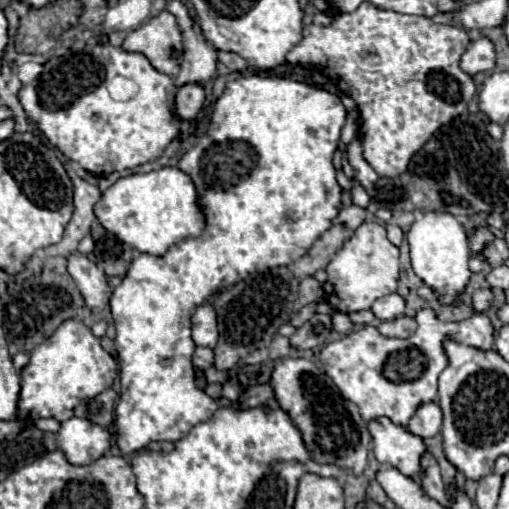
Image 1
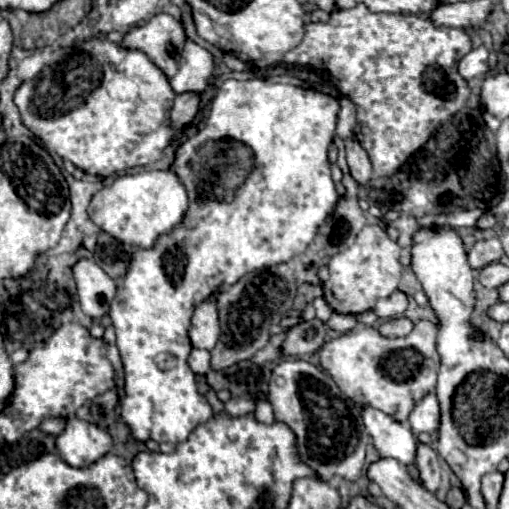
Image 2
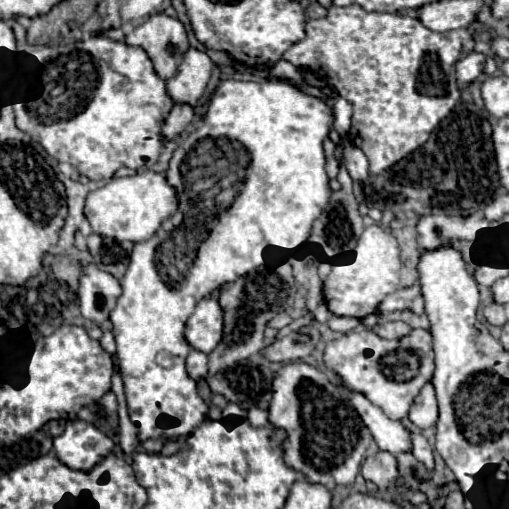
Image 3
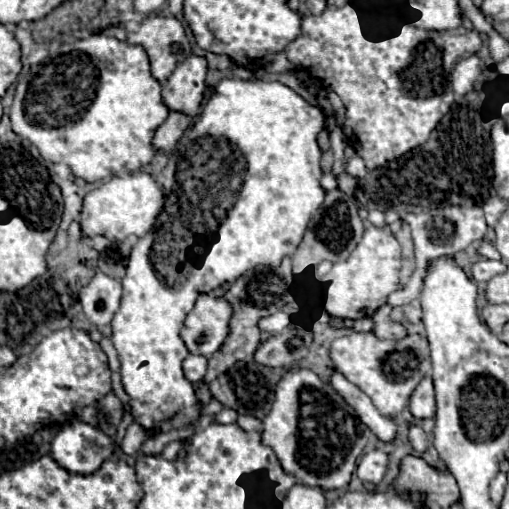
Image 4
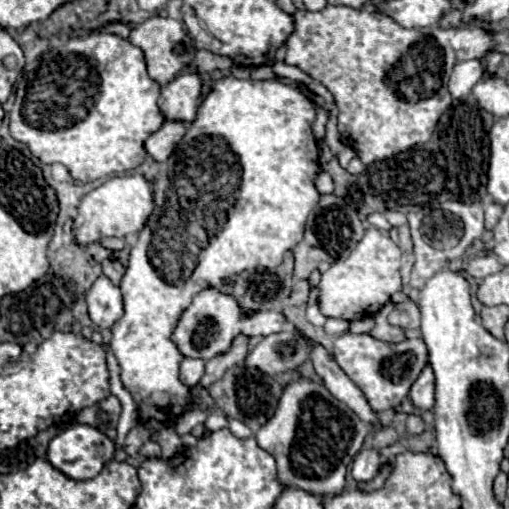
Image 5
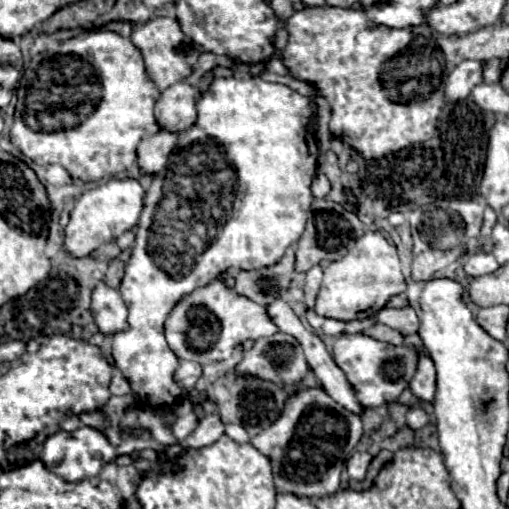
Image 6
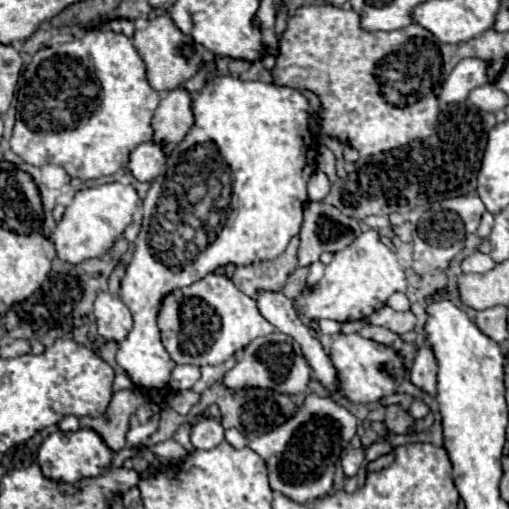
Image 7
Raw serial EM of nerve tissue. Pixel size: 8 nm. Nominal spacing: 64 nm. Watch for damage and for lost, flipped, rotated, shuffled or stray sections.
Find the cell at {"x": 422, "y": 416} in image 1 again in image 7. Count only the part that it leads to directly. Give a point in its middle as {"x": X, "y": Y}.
{"x": 424, "y": 371}

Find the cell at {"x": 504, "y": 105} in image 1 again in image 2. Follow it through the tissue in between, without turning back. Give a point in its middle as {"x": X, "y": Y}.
{"x": 505, "y": 97}

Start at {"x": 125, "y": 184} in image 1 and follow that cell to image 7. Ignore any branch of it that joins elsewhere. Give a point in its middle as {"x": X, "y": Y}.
{"x": 99, "y": 215}

